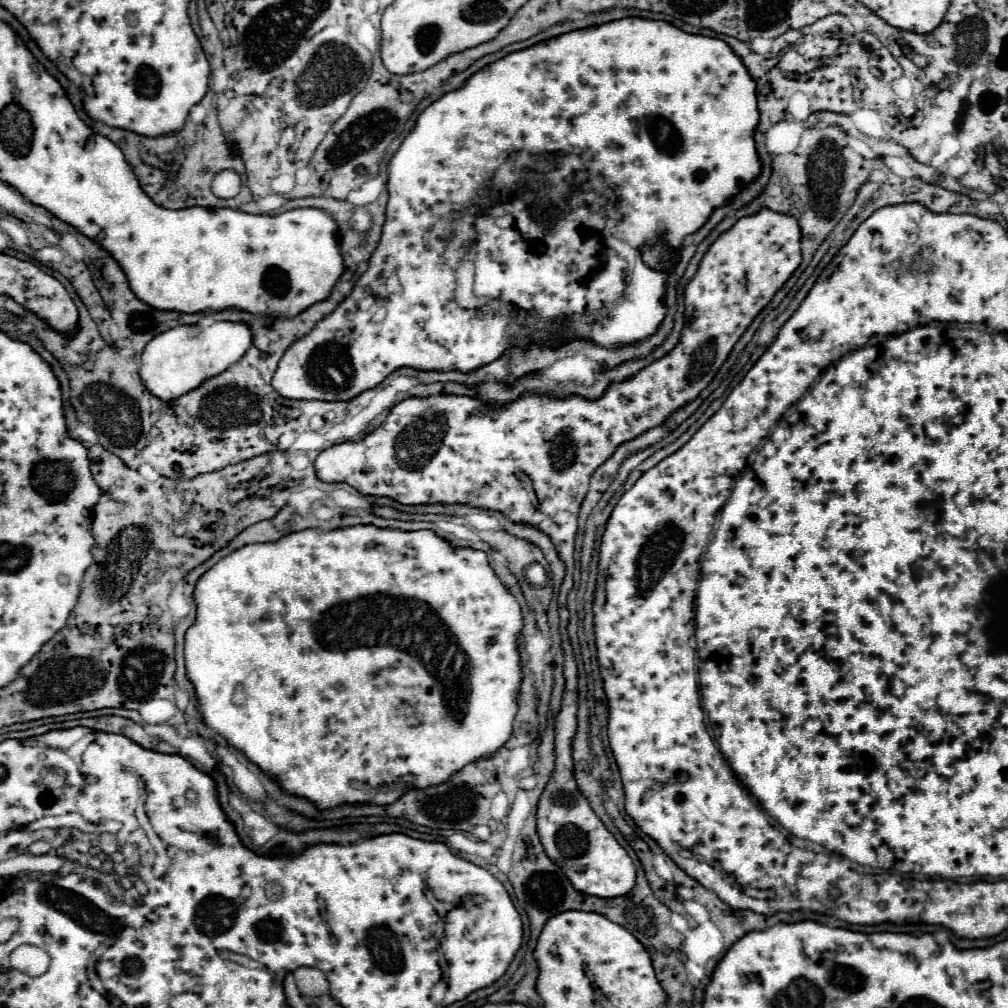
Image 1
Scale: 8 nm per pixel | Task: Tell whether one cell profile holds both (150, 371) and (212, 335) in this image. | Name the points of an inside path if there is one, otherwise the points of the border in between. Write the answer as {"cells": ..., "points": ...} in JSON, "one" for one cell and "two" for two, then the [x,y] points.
{"cells":"one","points":[[197,349]]}

